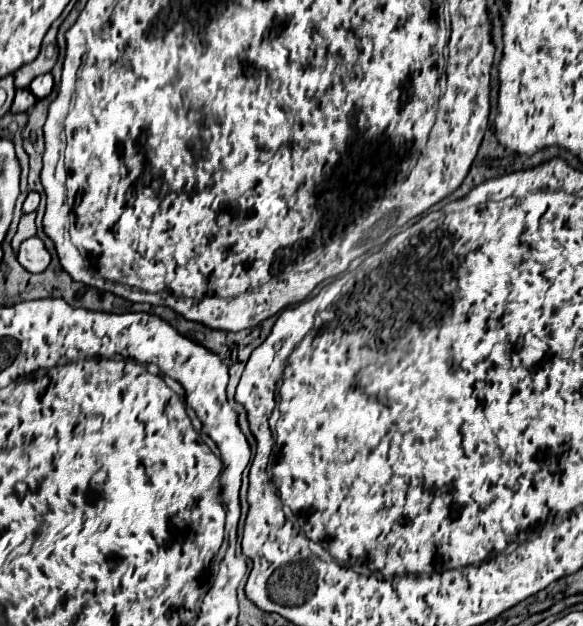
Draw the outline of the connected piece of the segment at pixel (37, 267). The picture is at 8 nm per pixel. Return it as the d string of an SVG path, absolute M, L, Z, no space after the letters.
M34 236L34 238L28 238L22 242L20 250L18 250L18 262L28 270L28 272L34 272L34 274L40 274L48 268L50 264L50 252L46 250L44 242Z

